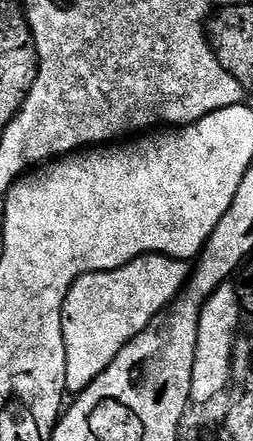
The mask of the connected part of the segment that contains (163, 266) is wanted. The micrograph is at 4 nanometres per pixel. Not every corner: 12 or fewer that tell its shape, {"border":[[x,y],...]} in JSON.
{"border":[[161,253],[85,273],[64,303],[83,393],[186,287]]}

